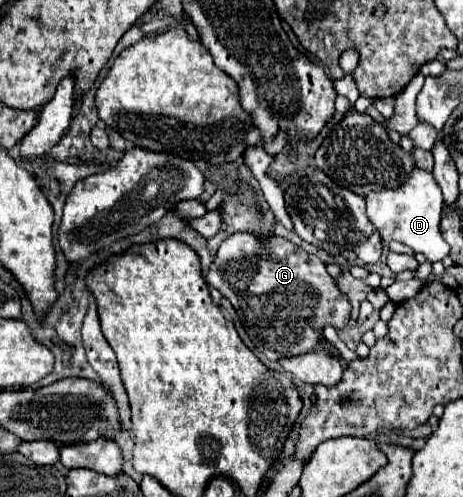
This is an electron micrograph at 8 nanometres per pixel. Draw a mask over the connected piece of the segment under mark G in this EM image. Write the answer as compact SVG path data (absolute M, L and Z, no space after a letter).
M234 232L220 244L206 282L232 302L254 348L268 360L300 356L320 344L332 358L342 358L338 348L324 340L322 330L326 326L334 330L346 326L352 314L348 296L338 288L318 256L308 254L290 240L272 236L262 248L260 238L252 232Z

